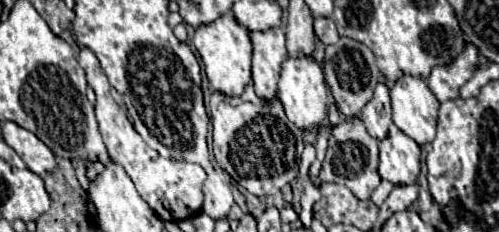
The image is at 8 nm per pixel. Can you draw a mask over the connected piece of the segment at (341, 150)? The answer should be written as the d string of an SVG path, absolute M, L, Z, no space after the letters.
M345 118L339 122L329 138L329 148L325 154L325 160L321 164L319 174L315 176L315 186L321 184L341 184L349 188L359 200L369 200L373 190L379 186L381 178L377 174L377 164L379 164L379 140L373 138L367 130L365 124L359 118Z

